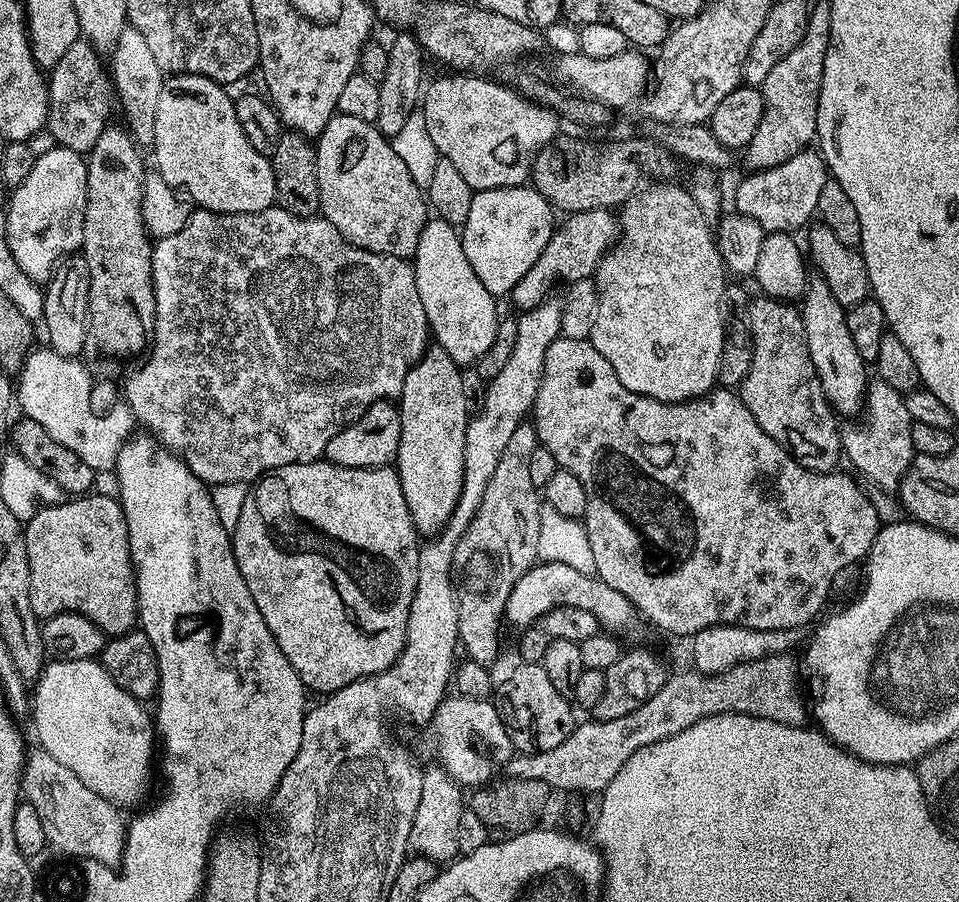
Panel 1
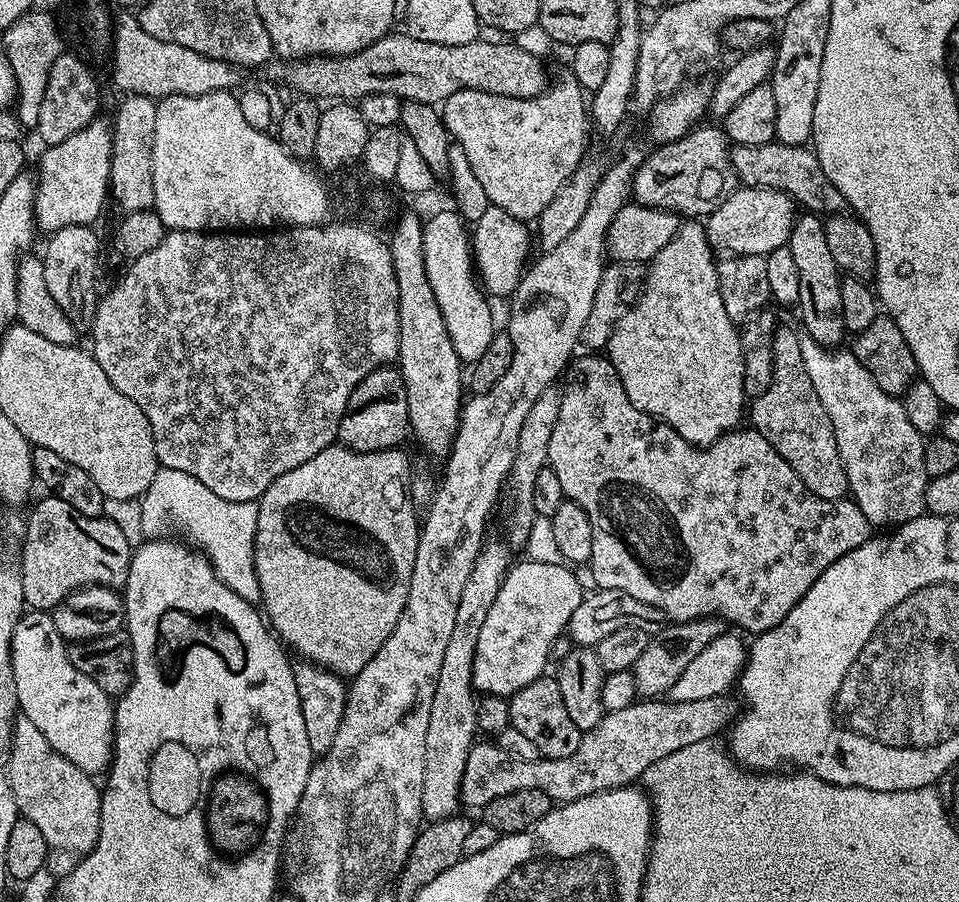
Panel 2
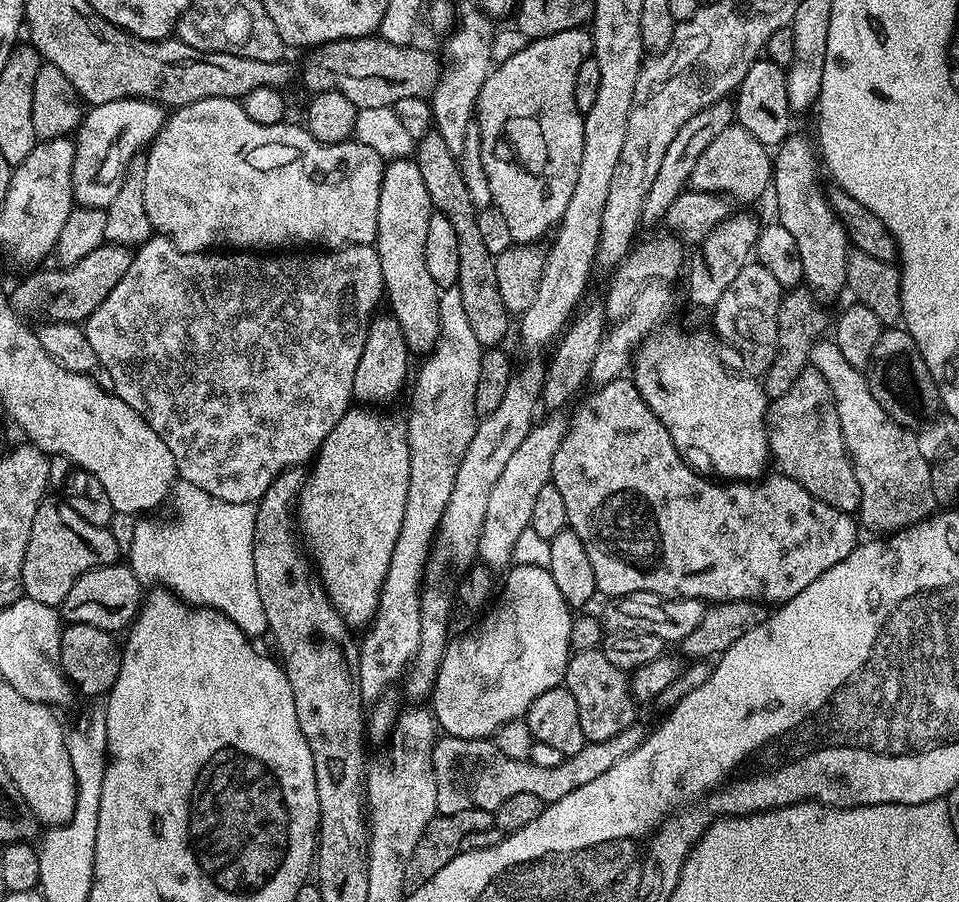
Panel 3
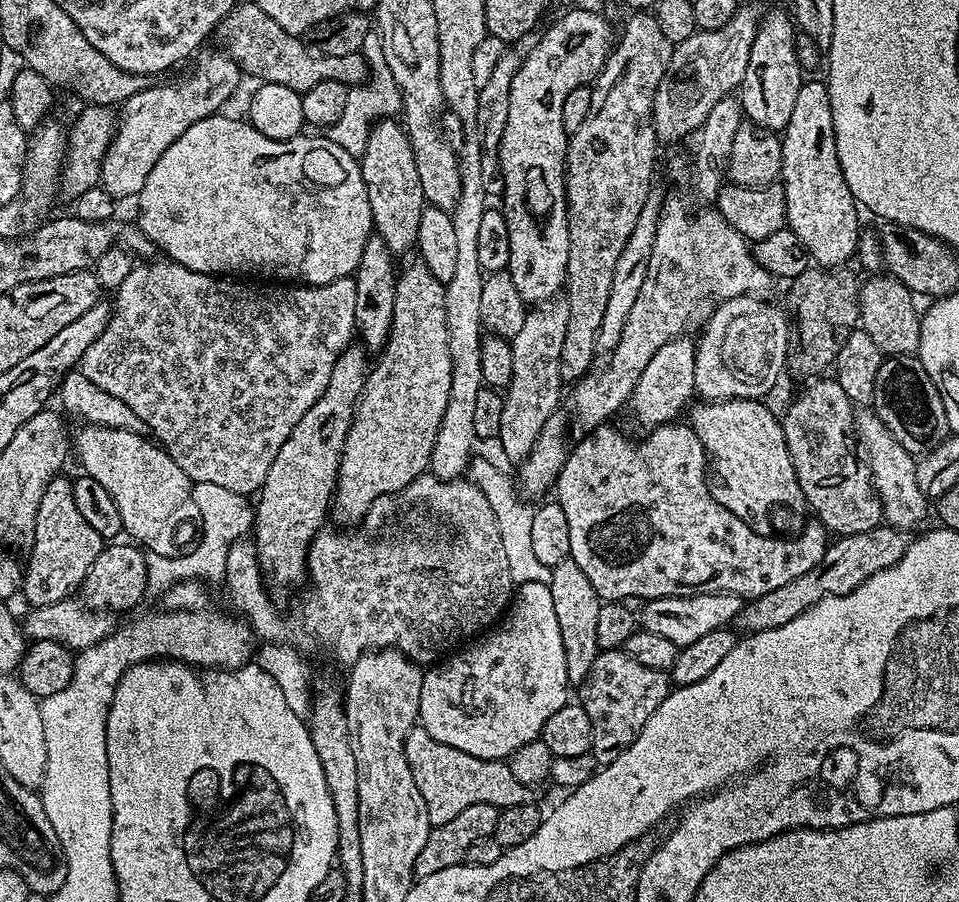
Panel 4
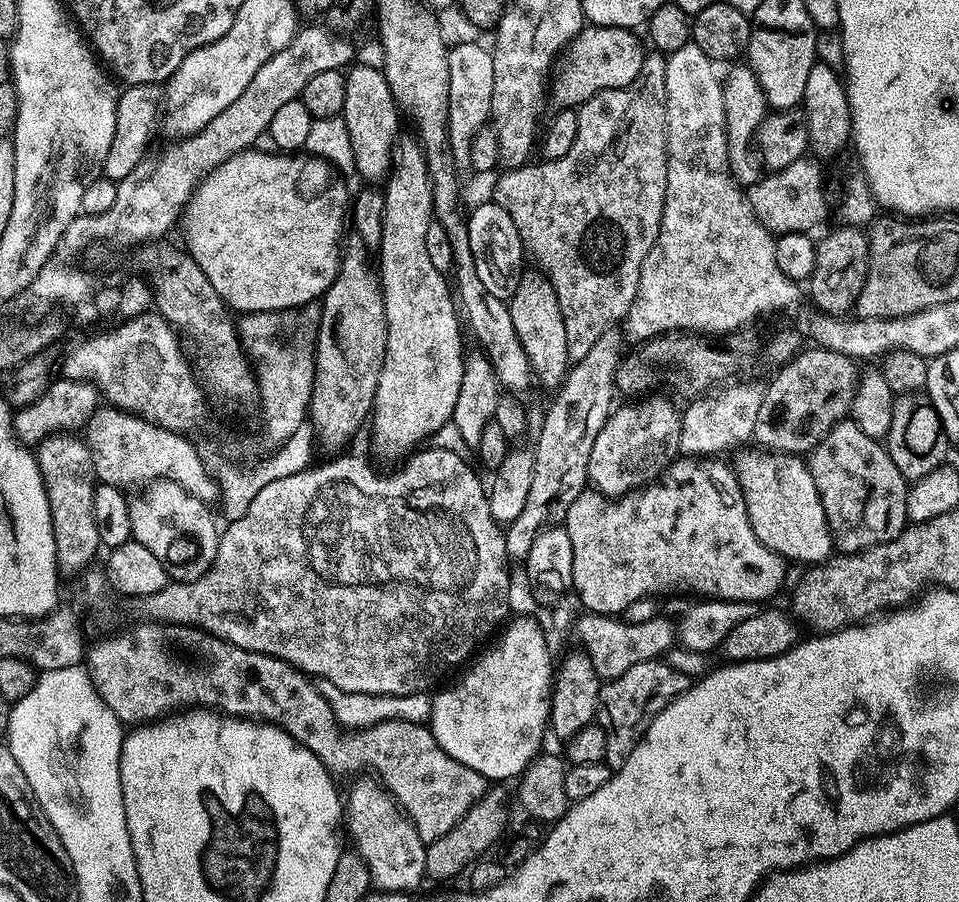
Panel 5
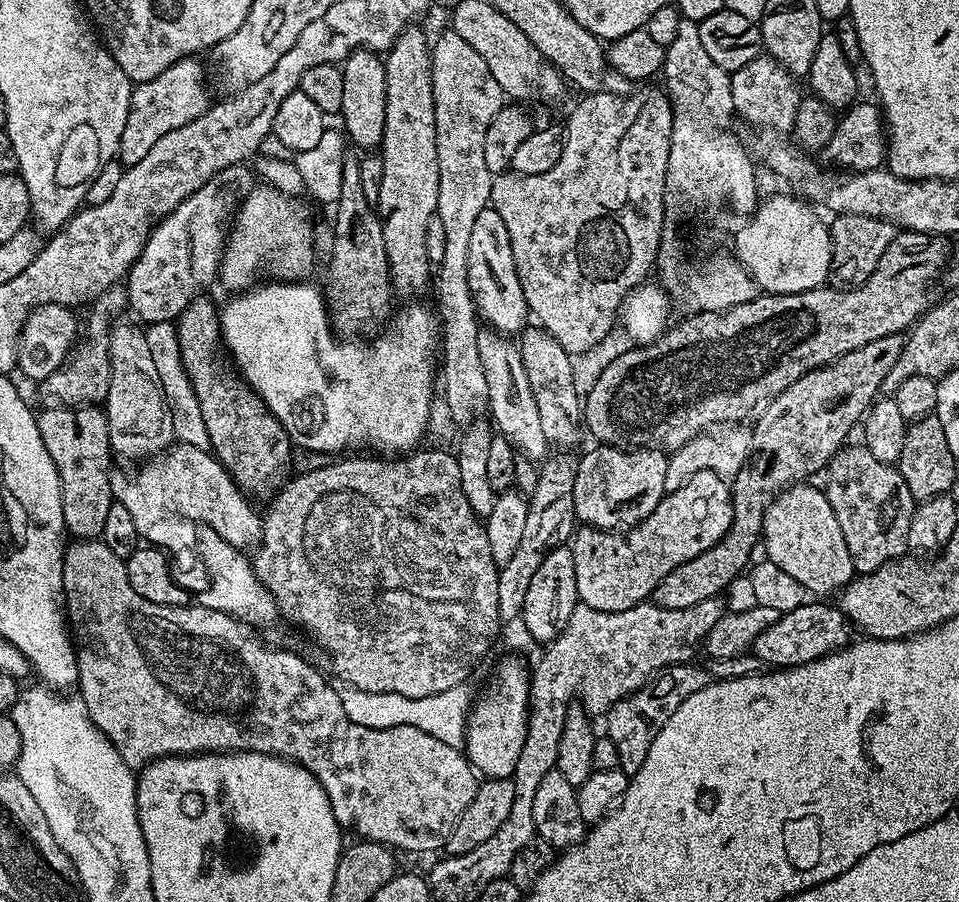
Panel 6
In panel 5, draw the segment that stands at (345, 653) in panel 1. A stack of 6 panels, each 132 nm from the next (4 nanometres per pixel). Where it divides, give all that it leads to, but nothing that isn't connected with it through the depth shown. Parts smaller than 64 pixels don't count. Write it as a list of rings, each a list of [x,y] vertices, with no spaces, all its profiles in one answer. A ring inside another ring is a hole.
[[[401,139],[397,143],[393,153],[392,171],[388,174],[382,191],[384,217],[382,242],[378,249],[378,279],[384,290],[386,358],[378,374],[370,429],[372,428],[372,448],[382,459],[403,461],[409,453],[428,442],[423,440],[430,439],[443,424],[447,425],[451,421],[454,406],[458,403],[458,390],[462,386],[466,347],[464,348],[464,340],[460,337],[462,316],[458,311],[449,277],[437,267],[433,267],[426,251],[426,230],[434,221],[431,180],[428,177],[424,154],[415,139]]]

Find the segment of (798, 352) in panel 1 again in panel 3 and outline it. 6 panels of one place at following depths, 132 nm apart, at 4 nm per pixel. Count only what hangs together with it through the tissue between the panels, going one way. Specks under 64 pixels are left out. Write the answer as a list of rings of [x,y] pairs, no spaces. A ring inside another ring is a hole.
[[[813,366],[798,374],[798,382],[768,406],[768,447],[771,459],[783,475],[794,478],[811,496],[840,512],[855,513],[860,506],[860,488],[855,467],[843,440],[834,396],[826,378]]]

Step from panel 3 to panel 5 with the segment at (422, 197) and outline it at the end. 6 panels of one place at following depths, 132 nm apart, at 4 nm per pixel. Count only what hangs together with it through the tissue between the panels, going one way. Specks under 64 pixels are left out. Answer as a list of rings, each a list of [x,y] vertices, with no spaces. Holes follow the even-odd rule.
[[[358,64],[349,67],[344,77],[346,102],[342,115],[346,130],[350,130],[350,146],[354,146],[356,176],[364,182],[380,182],[392,171],[393,153],[398,143],[396,131],[400,128],[402,113],[396,106],[383,71],[379,67]]]

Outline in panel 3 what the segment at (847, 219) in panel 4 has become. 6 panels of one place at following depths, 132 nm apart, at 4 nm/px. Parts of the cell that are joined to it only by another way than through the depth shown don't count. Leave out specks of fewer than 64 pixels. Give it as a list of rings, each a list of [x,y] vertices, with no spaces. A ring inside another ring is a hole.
[[[789,135],[779,145],[774,156],[774,175],[771,187],[776,188],[776,212],[778,223],[794,238],[798,246],[798,254],[802,257],[804,284],[817,297],[836,296],[845,291],[848,279],[846,266],[850,241],[836,211],[830,206],[825,185],[820,185],[822,164],[818,159],[817,149],[804,136]]]

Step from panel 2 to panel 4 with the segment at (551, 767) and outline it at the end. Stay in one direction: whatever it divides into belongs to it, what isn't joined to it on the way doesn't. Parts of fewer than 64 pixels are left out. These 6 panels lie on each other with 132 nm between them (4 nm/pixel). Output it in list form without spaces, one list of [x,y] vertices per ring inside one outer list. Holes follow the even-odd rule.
[[[419,726],[410,730],[404,743],[404,753],[414,774],[414,782],[418,782],[422,802],[426,802],[429,825],[450,822],[450,818],[462,814],[466,806],[475,804],[492,804],[501,809],[533,803],[533,789],[520,784],[518,778],[510,774],[507,762],[474,758],[474,754],[466,754],[466,750],[454,750],[454,746],[446,746],[446,742],[430,738],[428,731]]]

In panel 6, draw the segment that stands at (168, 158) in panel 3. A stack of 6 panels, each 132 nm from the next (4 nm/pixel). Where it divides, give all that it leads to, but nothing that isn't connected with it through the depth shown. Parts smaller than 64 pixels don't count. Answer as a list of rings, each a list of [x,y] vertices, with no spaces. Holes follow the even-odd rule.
[[[253,186],[241,200],[230,224],[224,251],[220,253],[218,280],[229,288],[229,293],[239,294],[251,289],[257,283],[256,275],[259,272],[265,272],[268,278],[276,282],[300,282],[307,277],[304,275],[312,268],[312,220],[307,210],[296,203],[300,202],[284,196],[279,188],[273,186]]]

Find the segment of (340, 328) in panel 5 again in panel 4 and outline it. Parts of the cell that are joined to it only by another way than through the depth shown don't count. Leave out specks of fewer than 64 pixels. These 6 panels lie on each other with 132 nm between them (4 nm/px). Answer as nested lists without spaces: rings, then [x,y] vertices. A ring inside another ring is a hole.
[[[359,342],[349,344],[348,349],[338,358],[338,362],[334,362],[334,370],[330,370],[330,382],[326,382],[326,390],[318,398],[318,402],[314,402],[314,406],[310,406],[310,410],[306,410],[306,414],[302,414],[298,426],[294,426],[294,430],[290,430],[290,438],[286,438],[286,442],[282,442],[282,450],[278,450],[278,458],[274,458],[274,462],[270,462],[270,470],[266,470],[264,484],[260,487],[258,493],[260,501],[255,501],[254,504],[254,543],[256,545],[256,559],[260,561],[260,570],[265,581],[272,583],[273,580],[280,588],[288,588],[295,580],[305,579],[308,576],[308,550],[312,547],[312,541],[317,538],[318,533],[321,531],[319,528],[323,526],[328,512],[330,516],[330,509],[334,504],[336,480],[340,476],[342,450],[346,446],[346,434],[350,434],[350,426],[356,413],[356,404],[360,401],[360,395],[364,389],[364,381],[368,379],[369,371],[370,356],[364,345]]]

